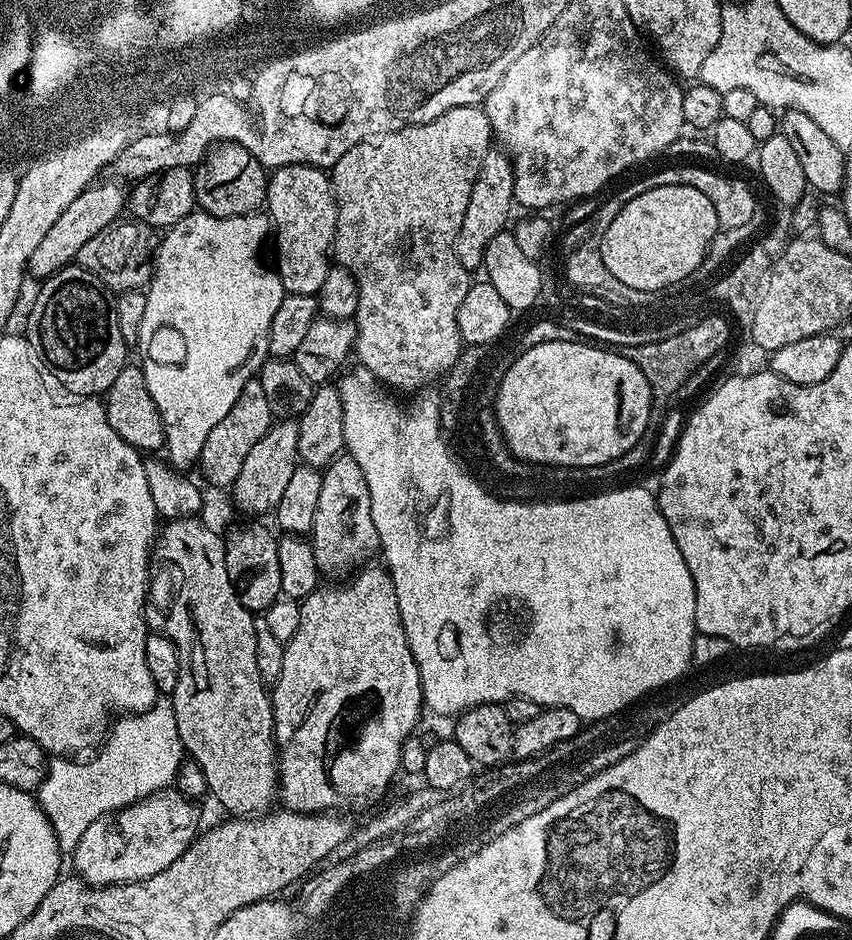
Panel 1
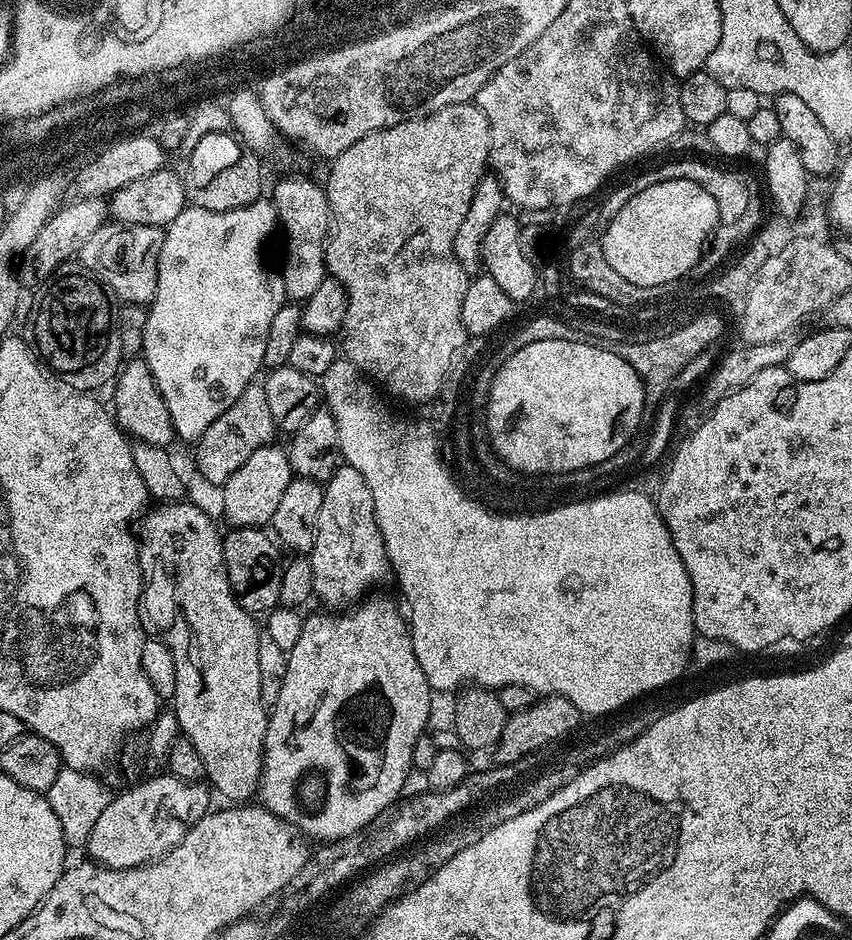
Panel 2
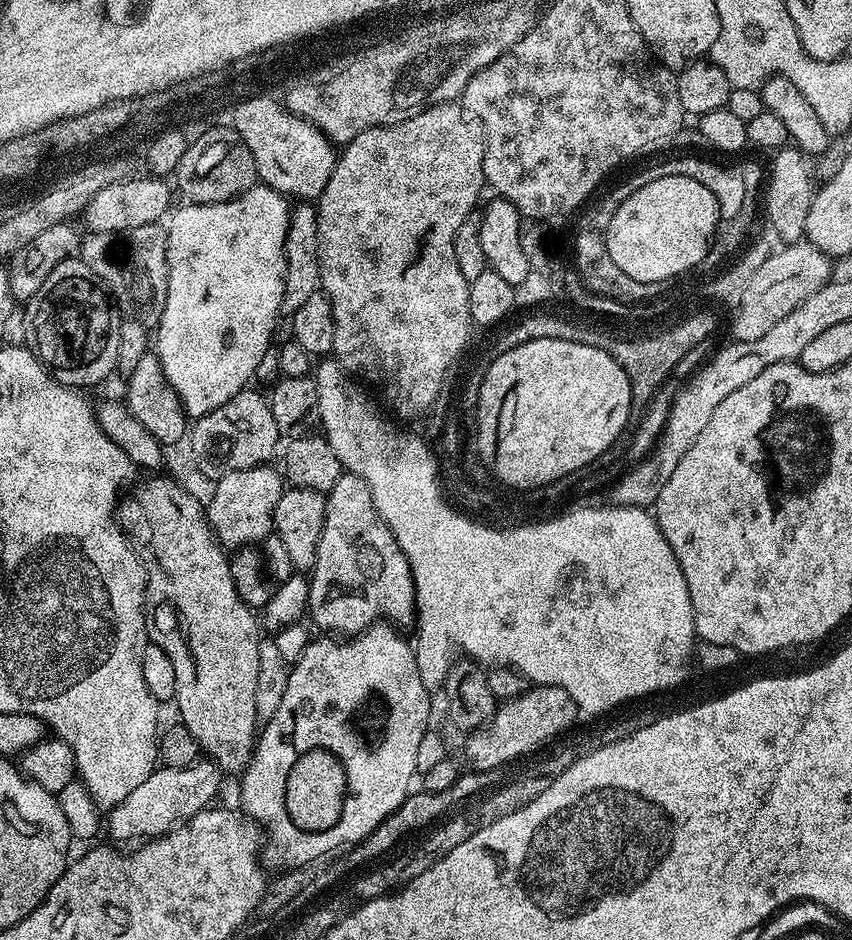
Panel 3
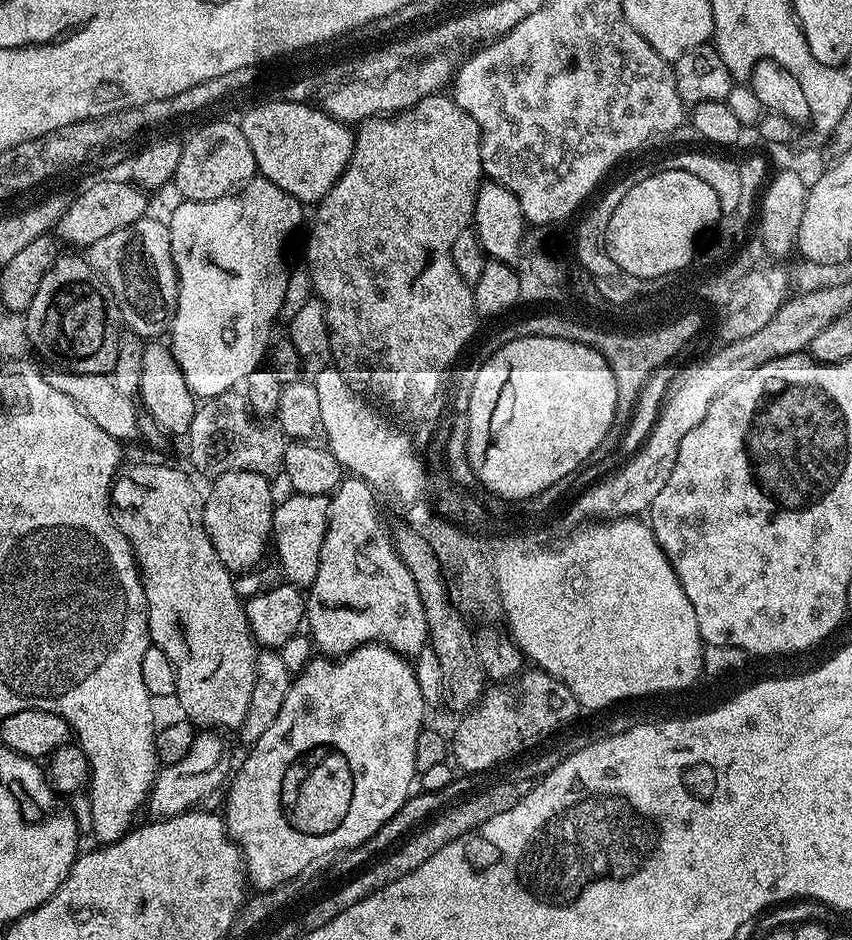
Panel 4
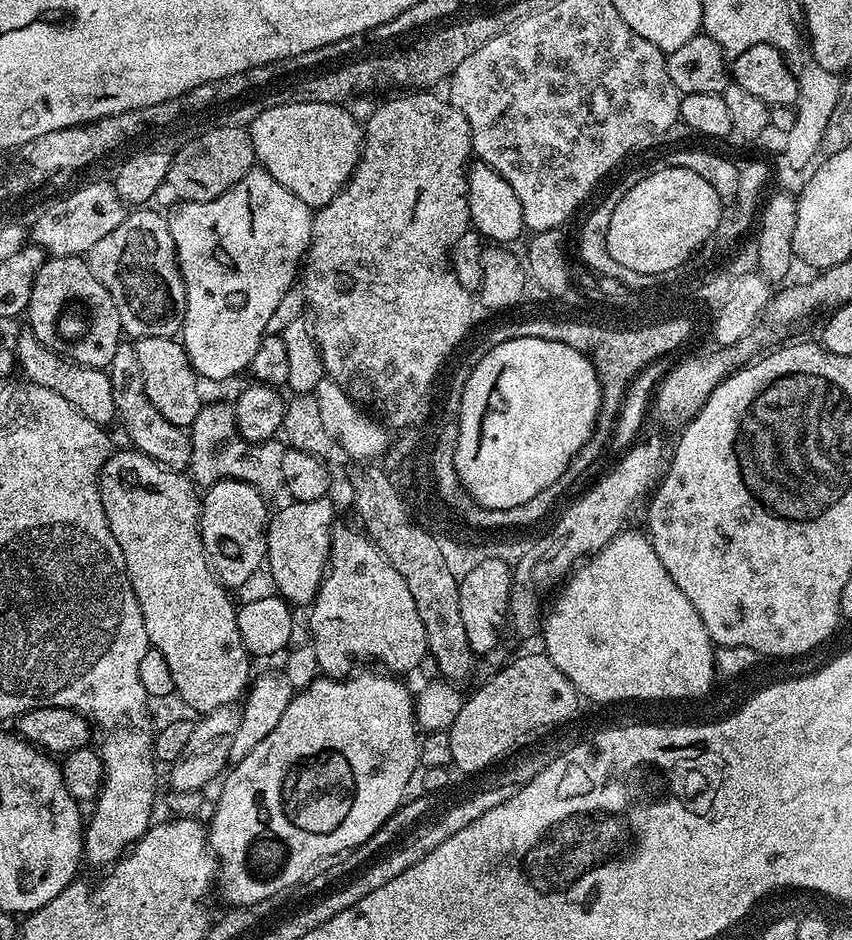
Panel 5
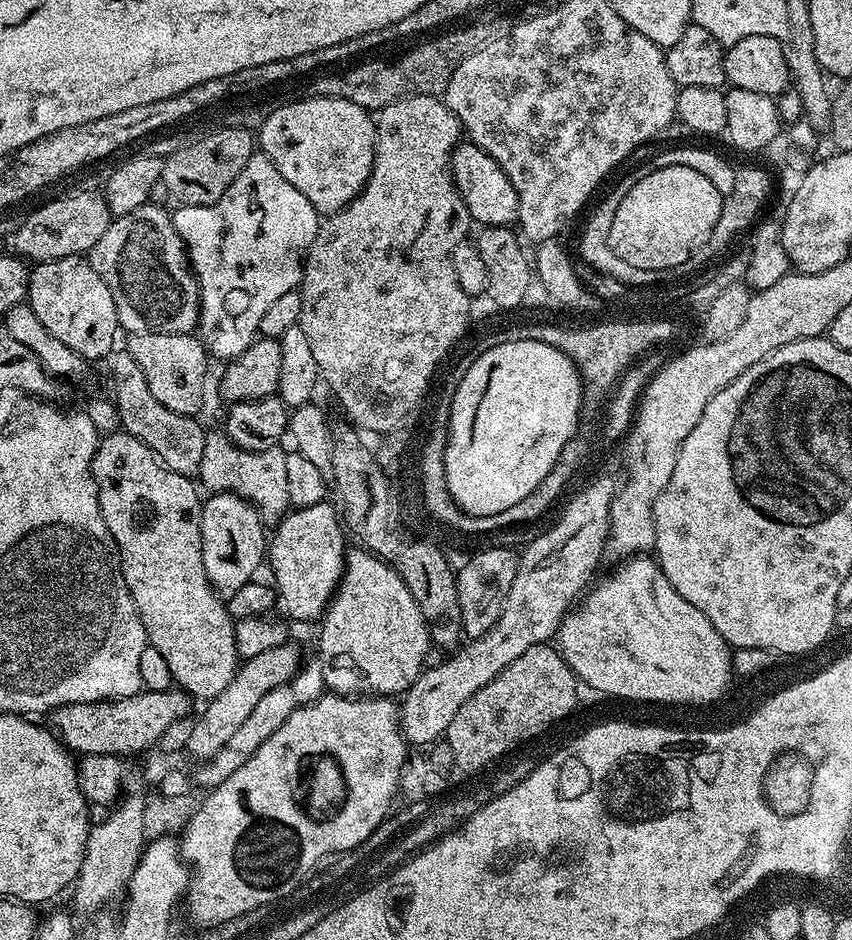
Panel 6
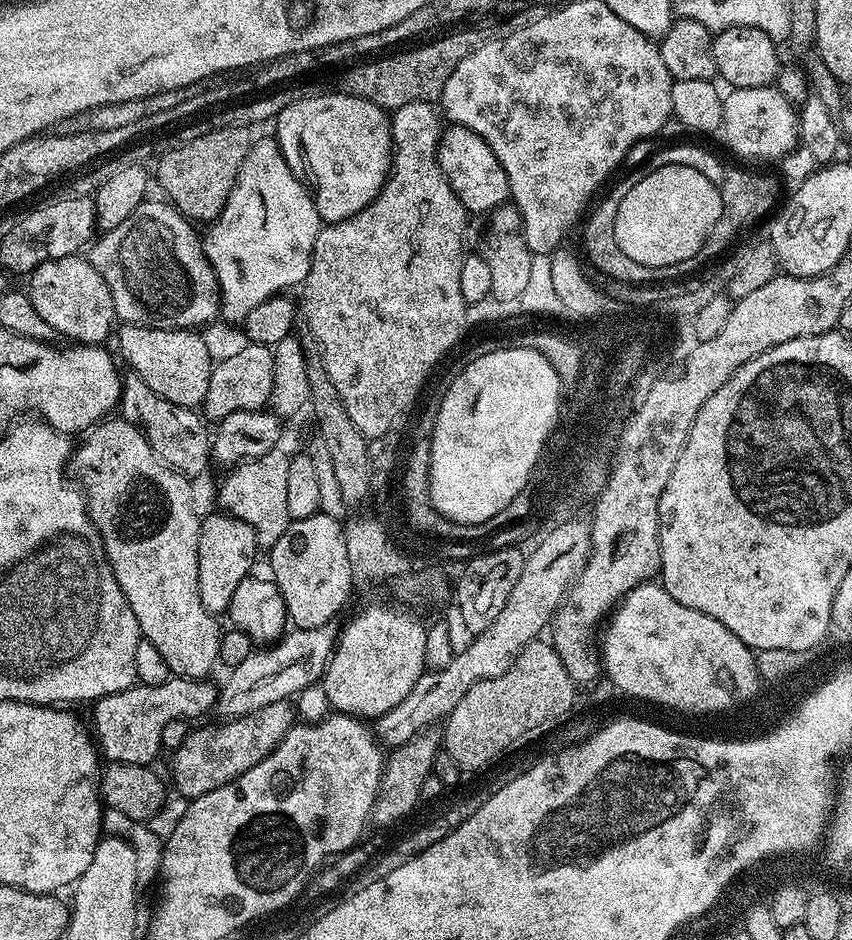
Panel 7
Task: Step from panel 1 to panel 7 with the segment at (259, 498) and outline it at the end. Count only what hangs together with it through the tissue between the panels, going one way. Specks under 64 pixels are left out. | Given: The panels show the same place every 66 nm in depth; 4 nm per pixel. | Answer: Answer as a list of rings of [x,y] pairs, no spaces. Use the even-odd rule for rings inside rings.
[[[225,512],[207,514],[201,519],[198,538],[198,594],[210,613],[227,613],[238,584],[245,579],[258,559],[258,545],[253,528]]]

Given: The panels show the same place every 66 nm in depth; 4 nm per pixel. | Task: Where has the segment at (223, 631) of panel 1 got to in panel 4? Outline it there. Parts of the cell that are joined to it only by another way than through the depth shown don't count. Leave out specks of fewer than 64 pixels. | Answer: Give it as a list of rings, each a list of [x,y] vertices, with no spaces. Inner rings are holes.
[[[136,464],[133,468],[125,467],[112,481],[112,506],[116,524],[122,530],[122,534],[130,542],[132,553],[136,556],[136,562],[140,570],[140,580],[144,583],[146,594],[146,606],[148,607],[148,634],[151,643],[170,658],[170,662],[176,671],[176,695],[175,703],[180,703],[180,708],[185,717],[191,720],[193,725],[200,730],[224,730],[220,728],[239,729],[246,718],[246,710],[250,710],[250,694],[254,694],[254,678],[256,677],[256,653],[258,645],[252,637],[250,626],[246,622],[246,614],[242,603],[242,596],[236,593],[236,584],[233,573],[220,561],[210,538],[207,536],[206,526],[203,524],[204,501],[202,492],[196,489],[196,484],[180,468],[171,468],[168,464]]]

